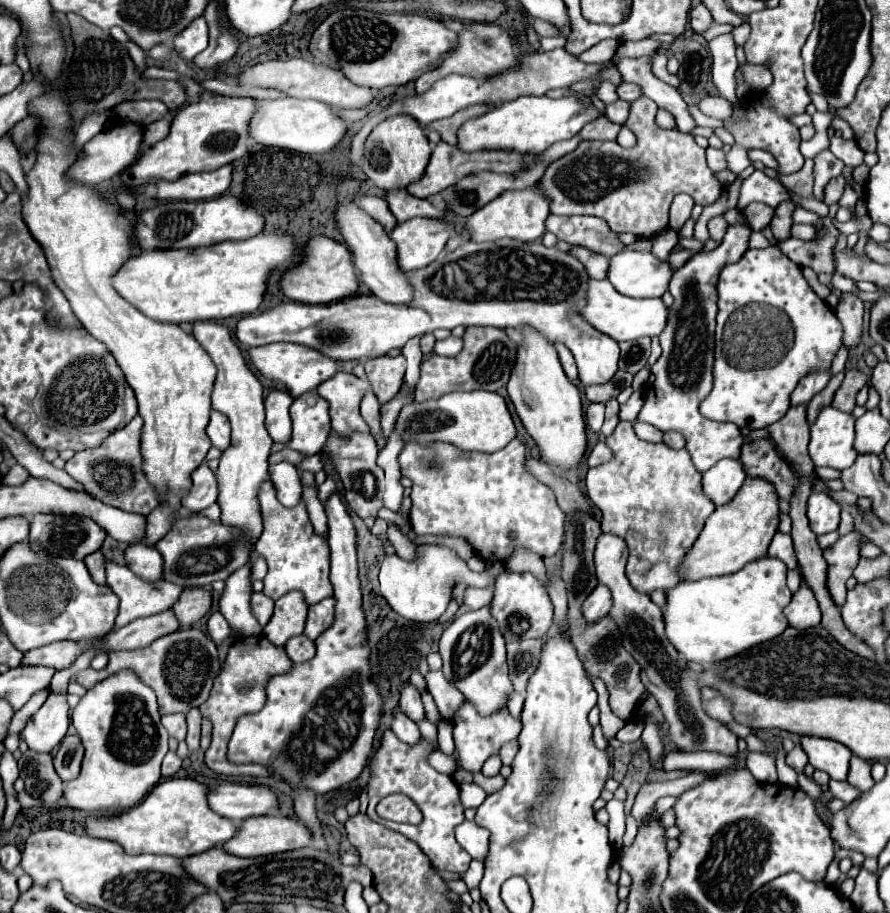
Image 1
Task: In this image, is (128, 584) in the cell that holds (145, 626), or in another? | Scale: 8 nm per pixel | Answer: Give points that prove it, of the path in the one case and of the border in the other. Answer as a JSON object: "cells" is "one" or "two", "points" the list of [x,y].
{"cells":"two","points":[[109,634],[115,633],[119,628],[129,625],[140,617],[157,615],[167,610],[172,611]]}

